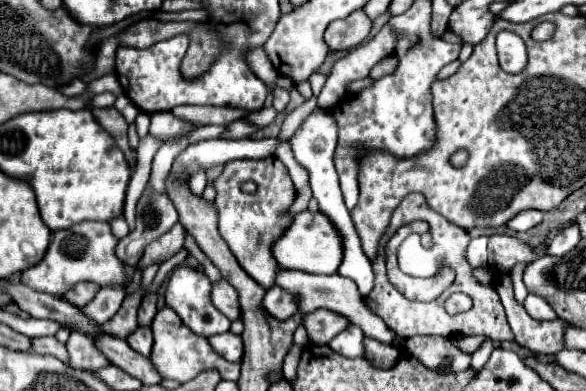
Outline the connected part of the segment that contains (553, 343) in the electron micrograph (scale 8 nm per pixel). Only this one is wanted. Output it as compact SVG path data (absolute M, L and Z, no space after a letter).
M500 273L496 289L506 309L508 323L512 327L516 343L520 347L532 353L550 353L550 355L564 349L564 333L568 327L564 319L552 319L552 321L532 319L526 313L526 309L520 307L514 299L510 273Z

